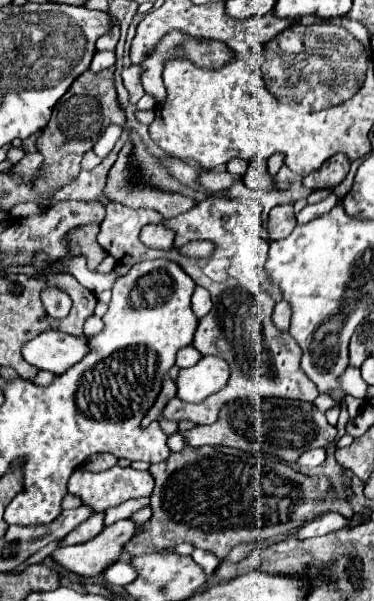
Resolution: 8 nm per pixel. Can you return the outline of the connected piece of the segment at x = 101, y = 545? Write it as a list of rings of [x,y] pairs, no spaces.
[[[132,519],[116,521],[94,539],[72,545],[72,547],[60,547],[52,553],[52,557],[66,569],[82,575],[82,577],[94,577],[106,571],[112,563],[122,559],[124,545],[142,531],[142,525],[134,523]]]

